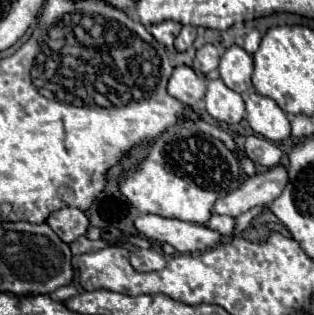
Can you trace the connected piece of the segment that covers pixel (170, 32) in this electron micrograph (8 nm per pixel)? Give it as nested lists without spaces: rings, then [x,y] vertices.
[[[162,21],[162,23],[154,23],[150,25],[150,33],[154,35],[154,39],[160,43],[160,45],[166,45],[168,49],[172,47],[176,35],[180,33],[182,25],[178,21]]]

